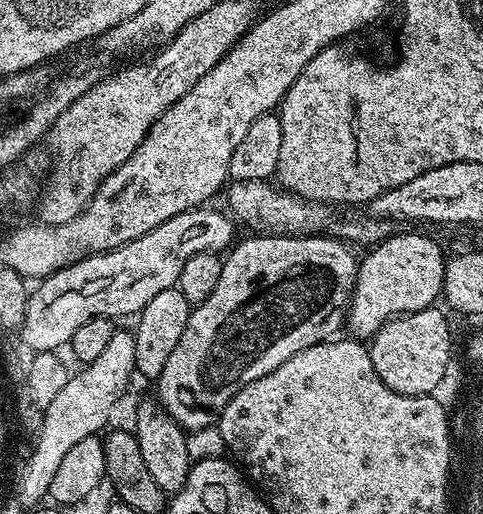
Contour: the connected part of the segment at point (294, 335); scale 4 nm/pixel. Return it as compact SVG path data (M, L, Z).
M250 234L247 240L239 239L225 253L220 270L220 282L216 282L216 290L204 298L204 302L193 305L188 326L184 326L184 334L180 334L180 342L176 342L176 347L168 357L168 362L164 362L164 370L158 375L156 387L158 387L157 403L162 405L162 409L169 414L178 425L187 433L195 432L201 428L209 428L221 416L224 406L236 395L241 388L248 386L248 382L256 382L256 378L264 378L264 374L272 374L276 366L288 362L292 354L300 354L308 346L321 344L323 340L331 339L338 328L338 323L343 323L344 313L347 311L350 295L354 293L354 283L358 273L359 257L354 256L355 249L351 245L327 234L307 234L307 235L283 235L283 234Z

